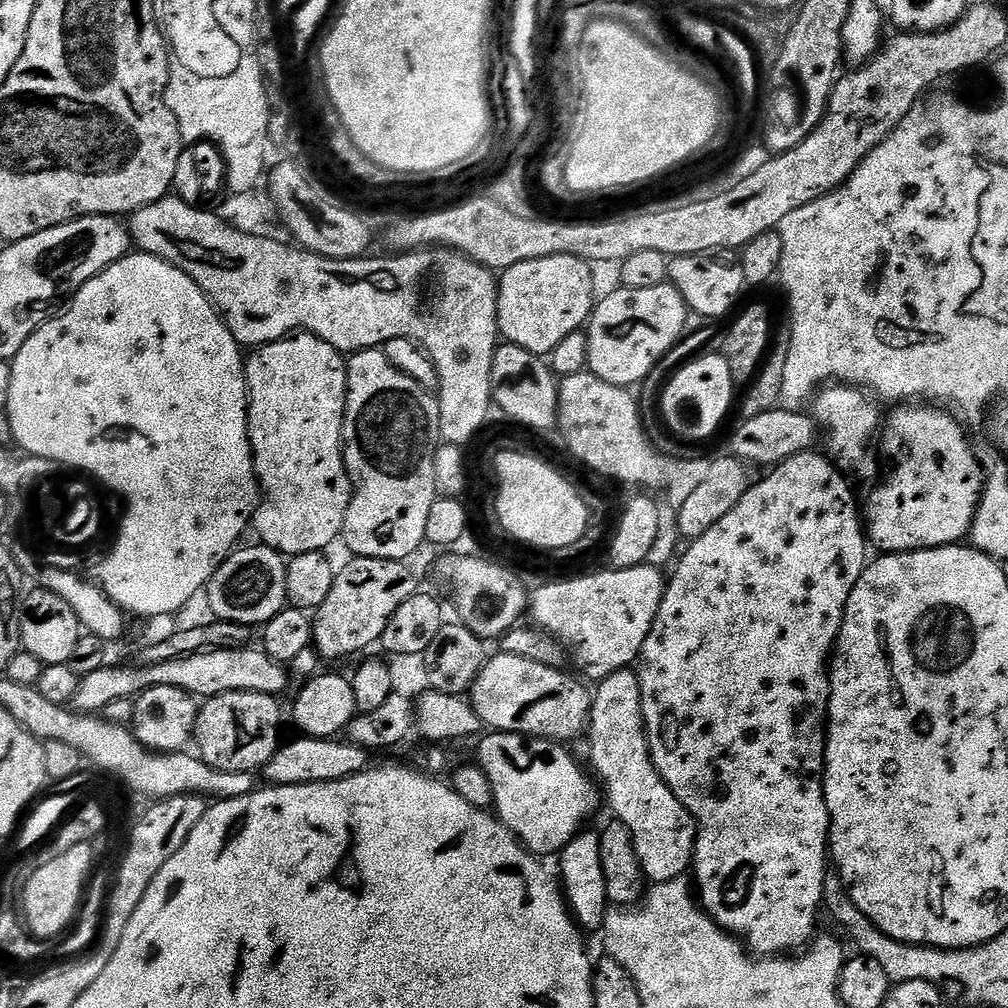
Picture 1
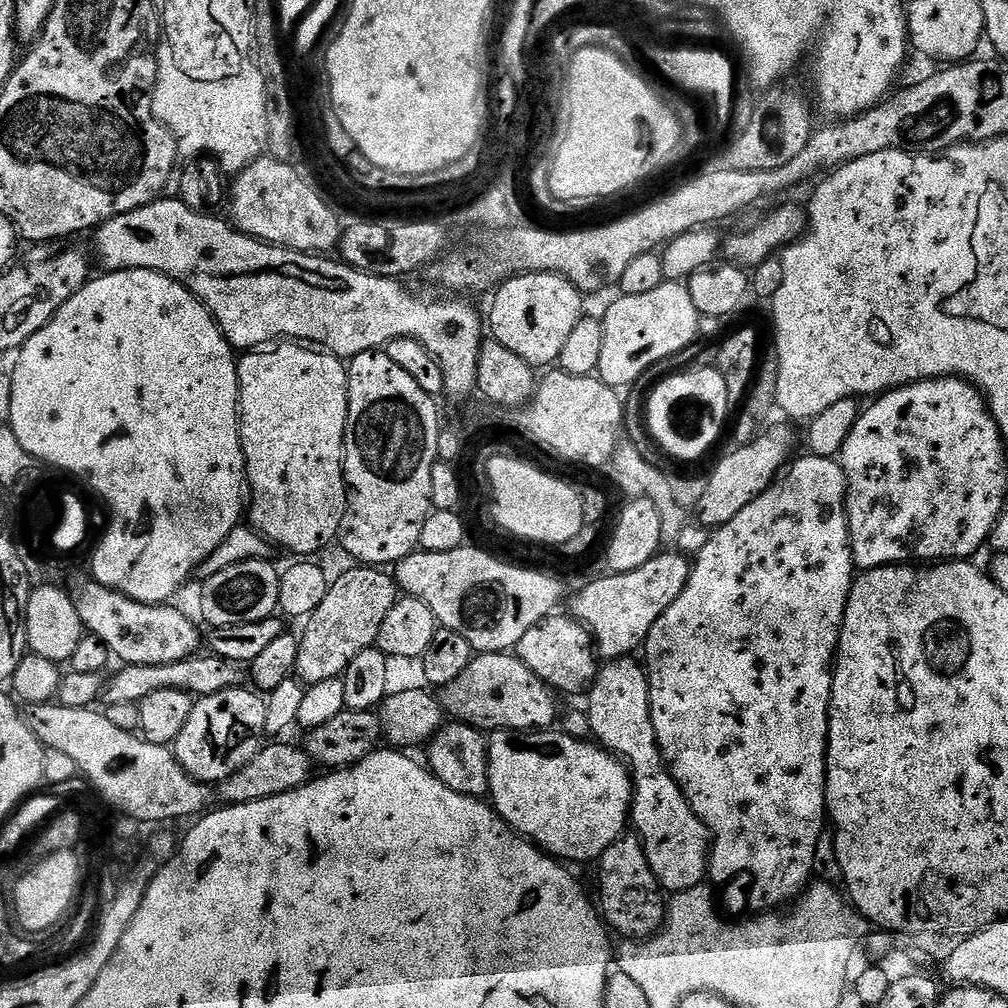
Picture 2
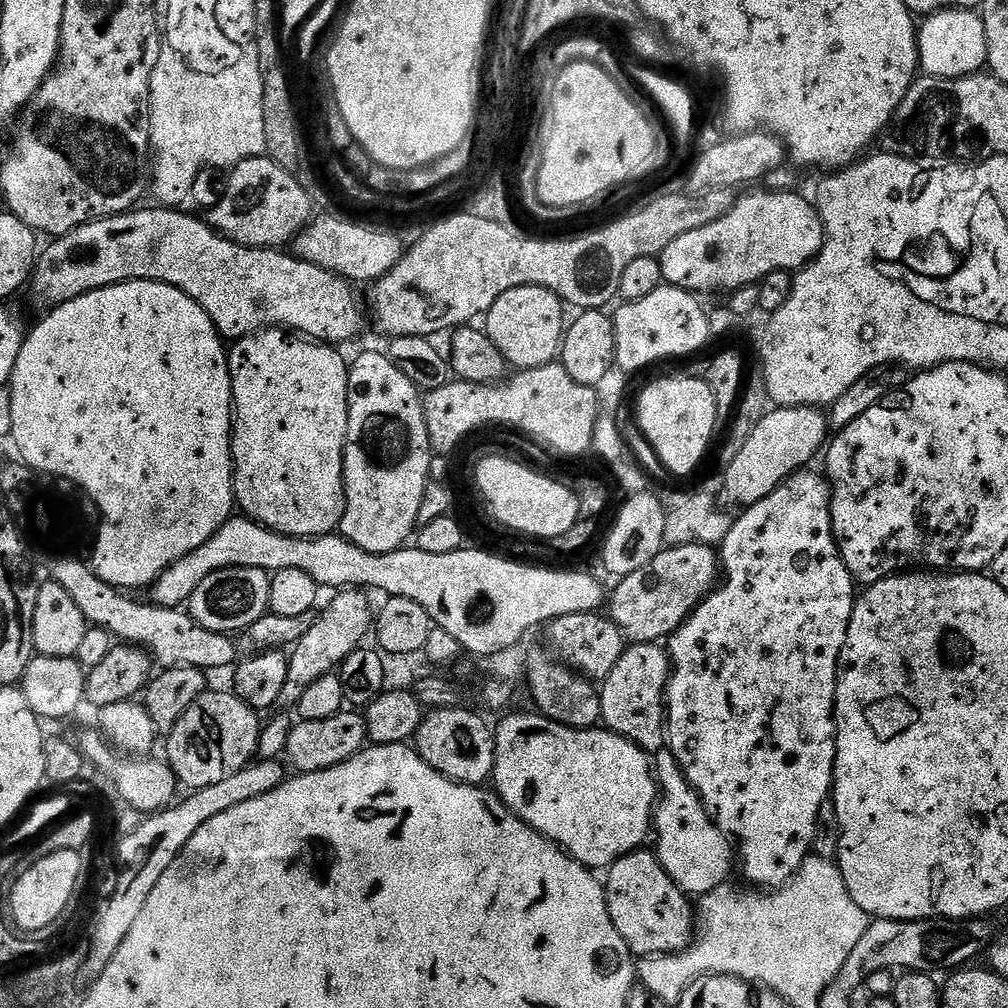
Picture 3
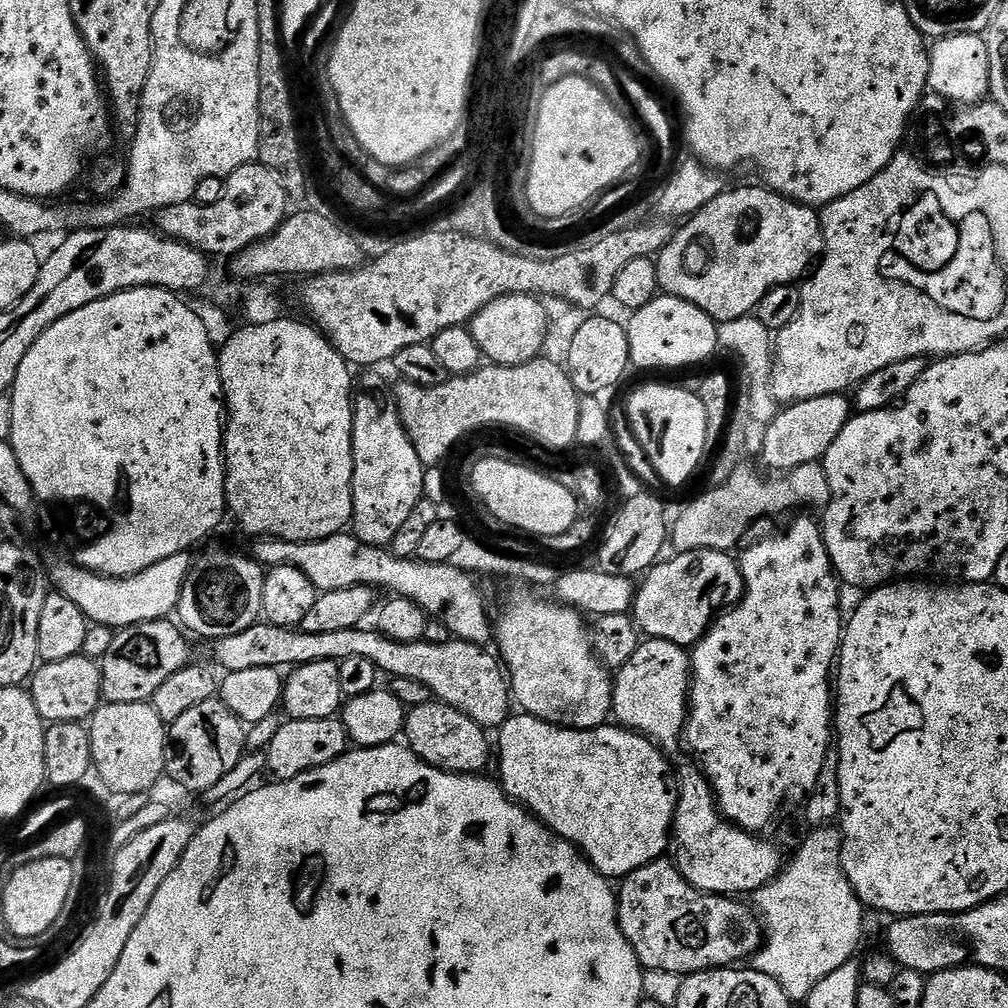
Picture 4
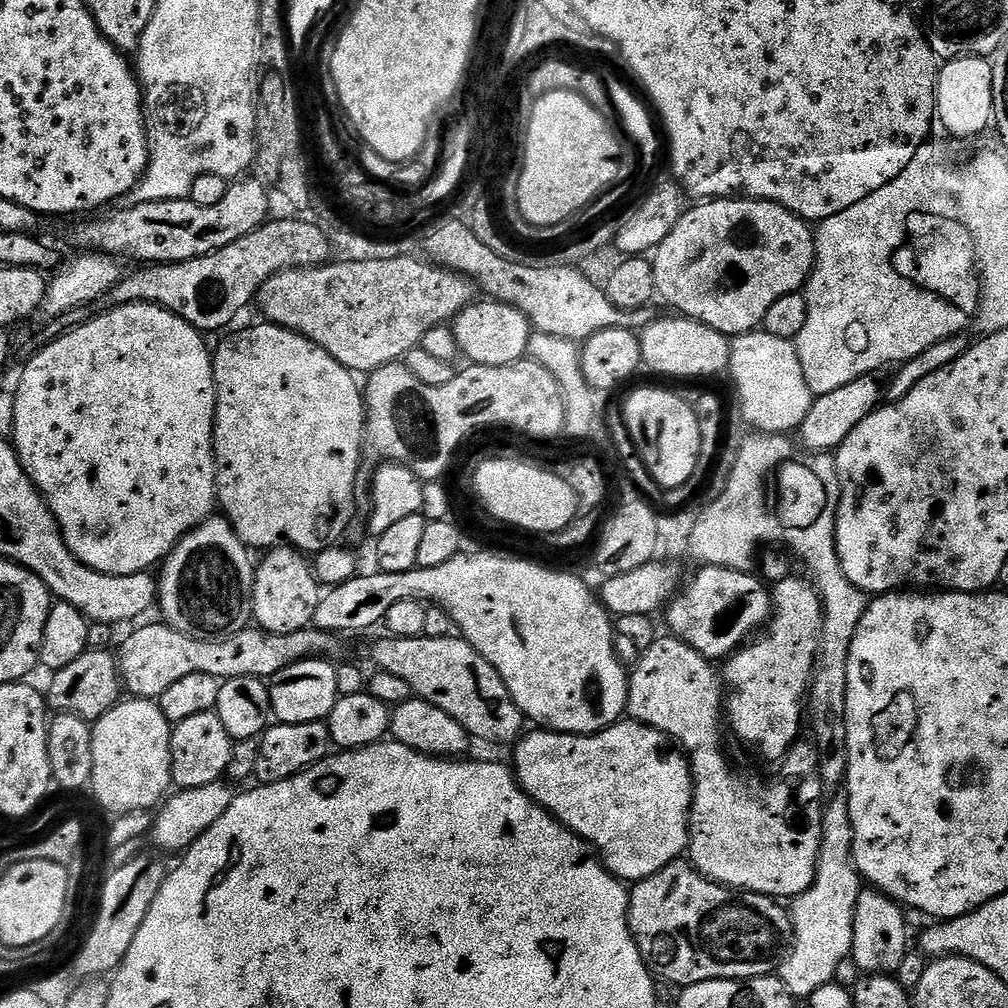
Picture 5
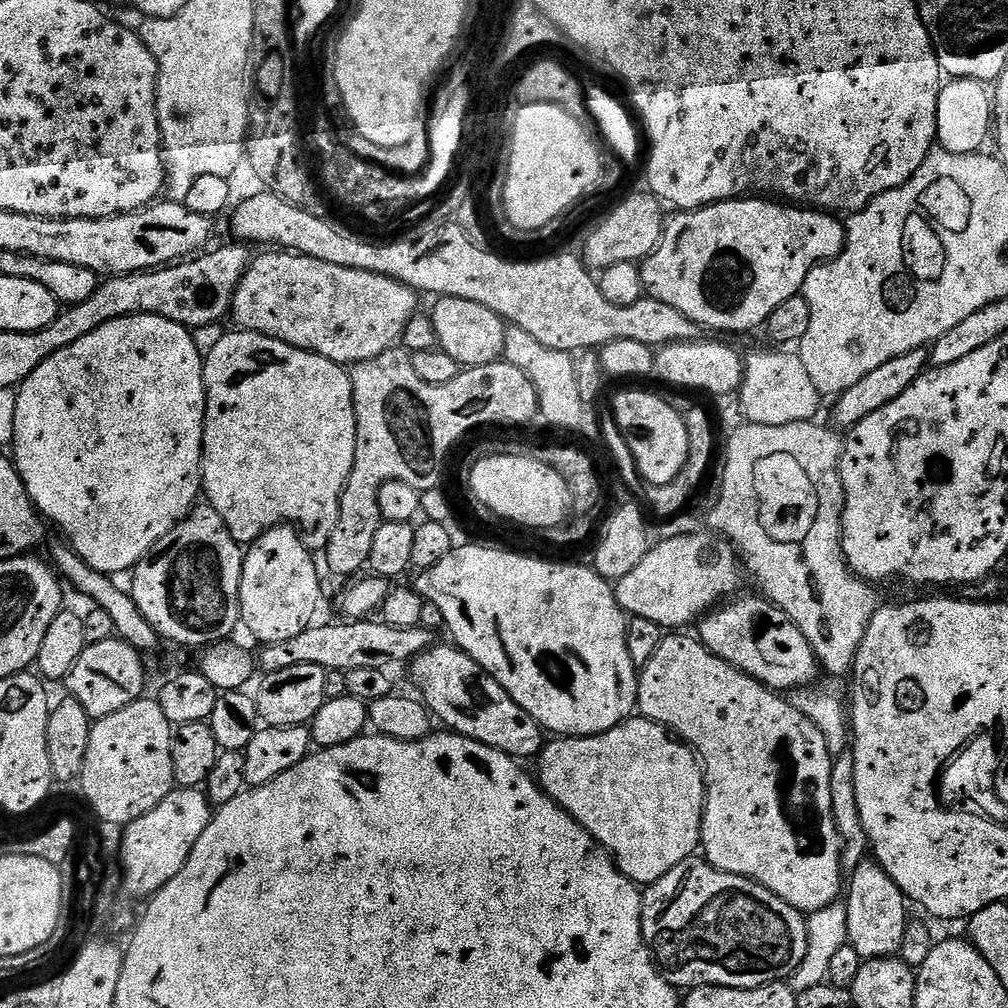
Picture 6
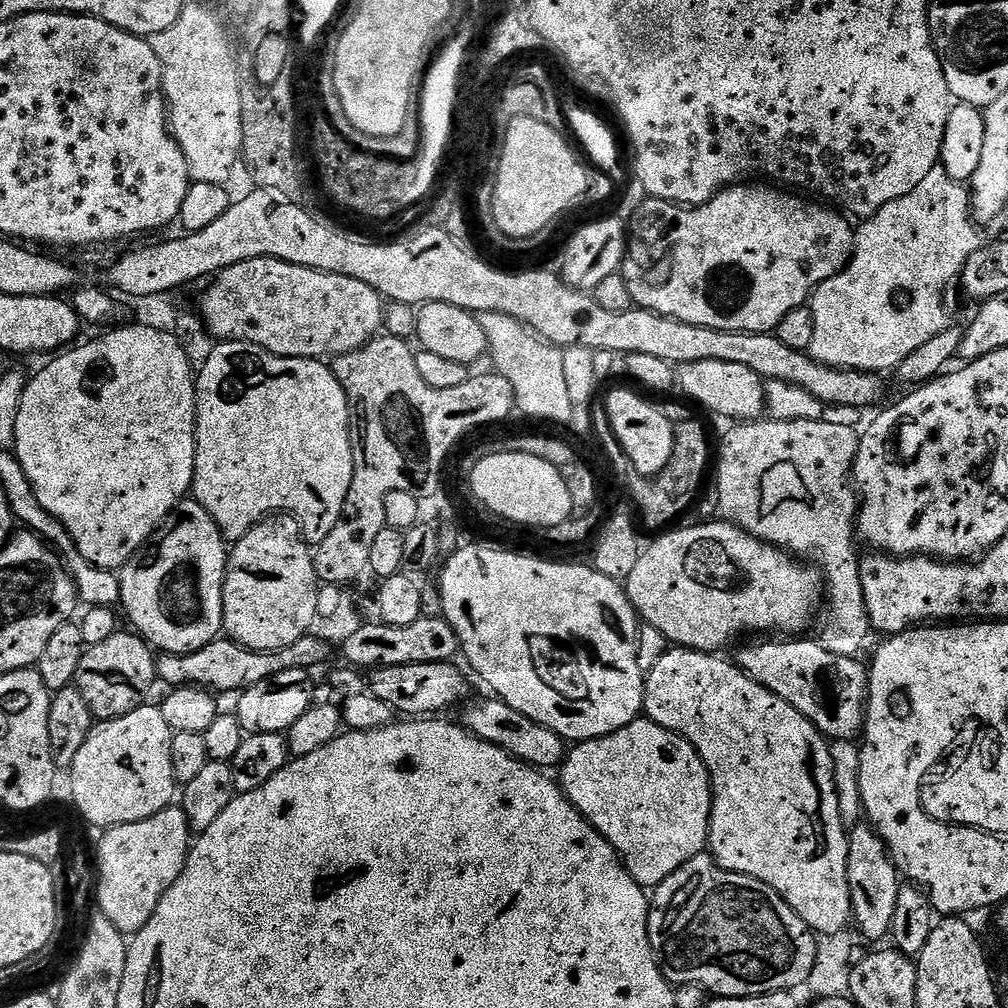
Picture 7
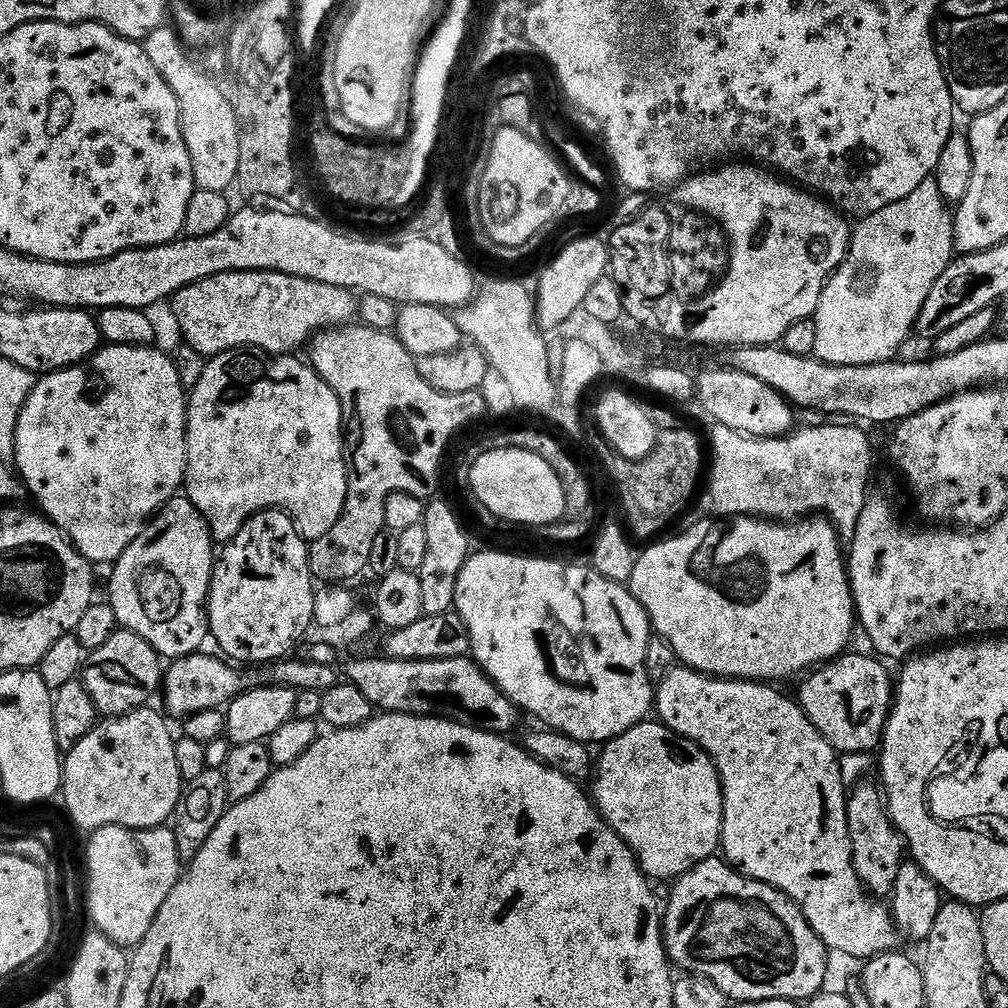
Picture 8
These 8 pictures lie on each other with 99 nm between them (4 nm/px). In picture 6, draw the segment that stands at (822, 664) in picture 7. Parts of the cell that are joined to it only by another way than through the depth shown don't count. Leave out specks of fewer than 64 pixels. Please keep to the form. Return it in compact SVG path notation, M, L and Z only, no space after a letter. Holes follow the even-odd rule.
M759 595L743 596L717 607L701 619L698 639L715 656L754 677L773 692L788 694L795 689L815 685L816 675L819 677L822 669L802 630L798 630L795 622L771 600Z

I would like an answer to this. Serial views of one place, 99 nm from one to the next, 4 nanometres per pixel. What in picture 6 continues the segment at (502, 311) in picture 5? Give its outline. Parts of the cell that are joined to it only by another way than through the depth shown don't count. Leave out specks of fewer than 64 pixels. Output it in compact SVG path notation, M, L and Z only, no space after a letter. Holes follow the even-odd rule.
M442 296L435 301L430 317L437 334L438 347L464 368L495 364L504 355L508 328L497 312L466 298Z

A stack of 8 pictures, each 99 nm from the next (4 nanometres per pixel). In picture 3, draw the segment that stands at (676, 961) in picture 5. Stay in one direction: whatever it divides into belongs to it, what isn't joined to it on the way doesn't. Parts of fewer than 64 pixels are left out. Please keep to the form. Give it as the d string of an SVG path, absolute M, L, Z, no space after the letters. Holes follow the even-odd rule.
M641 850L618 858L606 869L603 886L610 922L614 922L614 930L622 934L633 957L671 956L687 948L697 935L693 901L677 886L674 878L666 874L655 851Z

